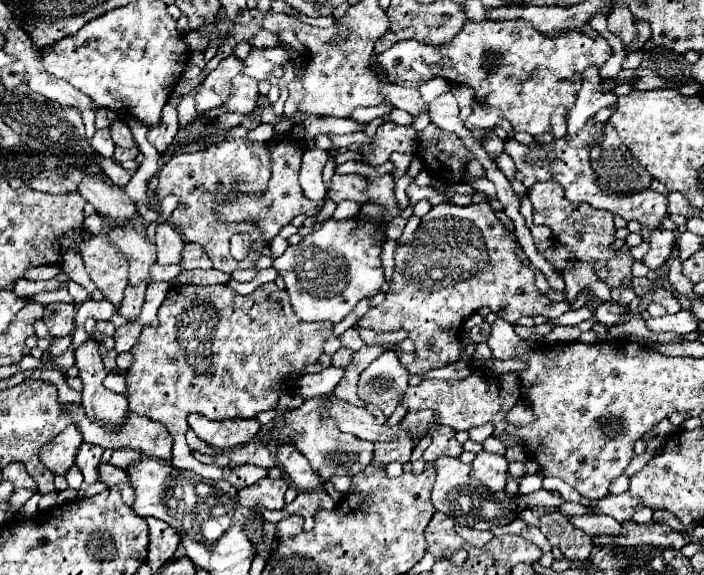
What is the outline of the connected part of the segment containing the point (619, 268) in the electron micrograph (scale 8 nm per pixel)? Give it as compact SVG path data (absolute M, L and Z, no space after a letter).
M549 180L549 182L537 182L527 194L529 194L529 200L533 202L533 222L535 222L535 224L545 224L545 226L549 226L549 228L553 230L553 238L555 238L557 242L565 244L565 246L573 252L573 256L575 256L577 260L585 260L585 262L601 261L607 270L605 282L609 284L609 288L621 286L621 282L631 276L631 267L635 259L631 256L629 251L627 253L618 254L614 249L613 242L616 238L613 235L616 228L611 212L597 210L597 208L591 208L591 206L587 206L587 204L575 206L573 202L567 202L567 198L565 198L565 194L563 194L563 188L561 188L557 182L551 182L551 180Z

